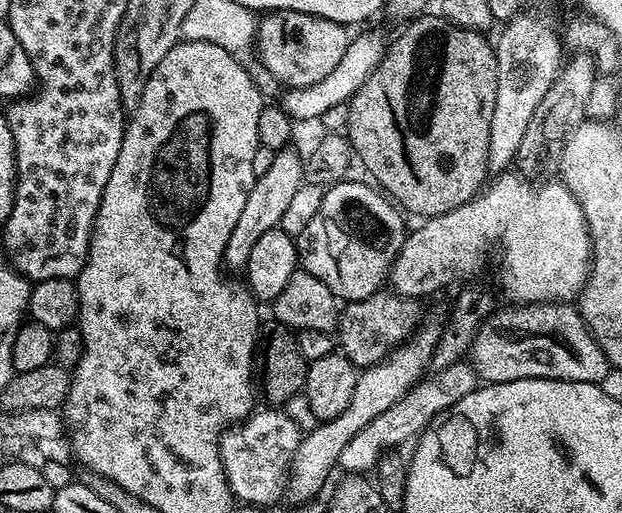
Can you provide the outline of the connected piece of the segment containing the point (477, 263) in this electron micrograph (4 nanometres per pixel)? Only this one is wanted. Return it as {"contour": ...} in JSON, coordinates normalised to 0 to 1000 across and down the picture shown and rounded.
{"contour":[[[826,329],[796,339],[793,349],[780,370],[746,400],[685,427],[680,442],[672,442],[667,450],[664,444],[654,456],[624,538],[625,558],[635,575],[677,585],[678,575],[701,573],[709,559],[720,558],[743,534],[765,534],[780,517],[781,495],[801,474],[802,485],[807,487],[807,520],[815,536],[814,567],[826,581],[822,585],[828,593],[863,595],[928,585],[944,544],[949,542],[952,511],[949,448],[942,437],[939,407],[932,407],[932,392],[926,392],[926,384],[902,353],[863,357],[841,347]]]}

